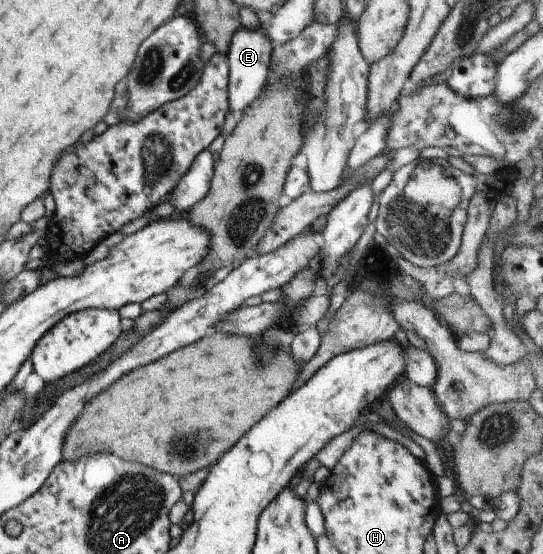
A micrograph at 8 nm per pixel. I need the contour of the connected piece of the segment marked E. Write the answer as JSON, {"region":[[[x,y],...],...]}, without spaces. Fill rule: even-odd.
{"region":[[[260,25],[255,29],[240,26],[239,30],[233,32],[225,55],[229,68],[227,83],[228,111],[234,113],[236,117],[239,117],[241,112],[261,94],[261,90],[266,84],[272,49],[273,45],[263,36]]]}

